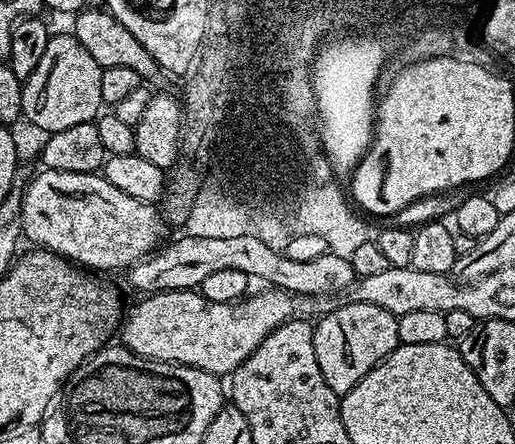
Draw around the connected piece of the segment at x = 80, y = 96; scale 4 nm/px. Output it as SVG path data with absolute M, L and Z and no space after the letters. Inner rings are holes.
M72 32L53 33L46 44L46 52L38 68L23 79L23 117L29 118L38 129L48 134L62 132L62 128L74 128L74 124L91 122L101 113L102 68Z

